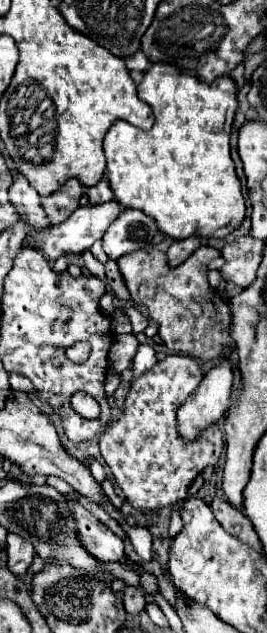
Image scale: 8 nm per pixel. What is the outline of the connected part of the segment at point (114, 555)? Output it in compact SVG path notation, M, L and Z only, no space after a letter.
M68 497L72 515L78 519L78 533L82 545L92 553L98 561L122 561L124 559L124 543L108 529L104 527L92 513L88 513L82 505L74 501L74 497Z

